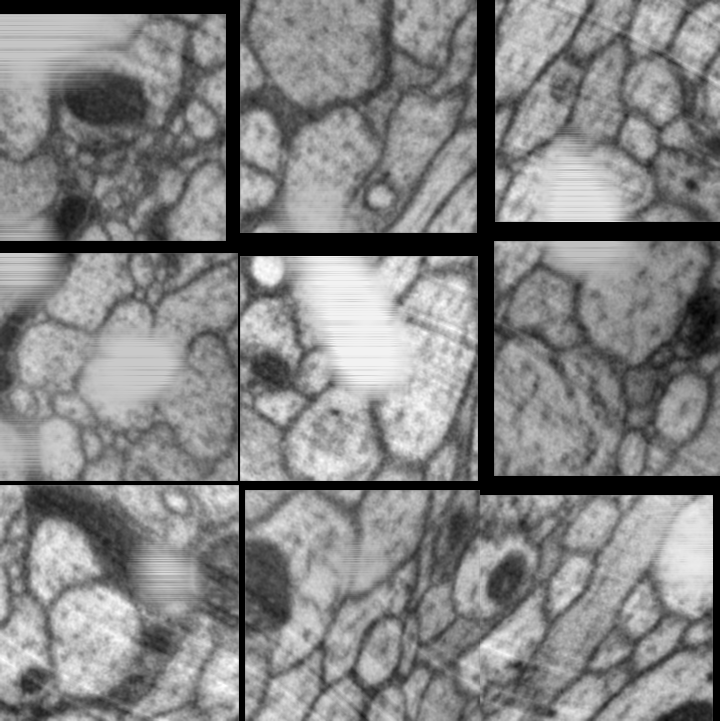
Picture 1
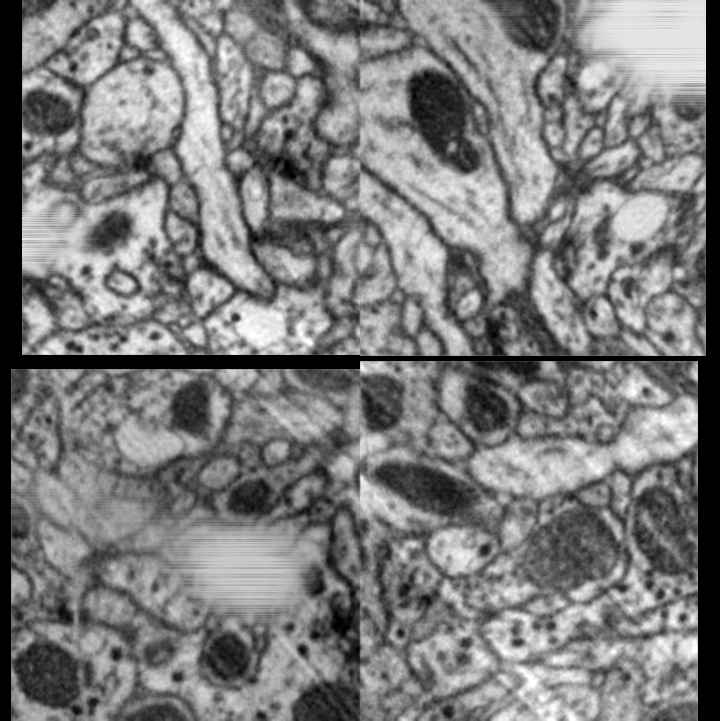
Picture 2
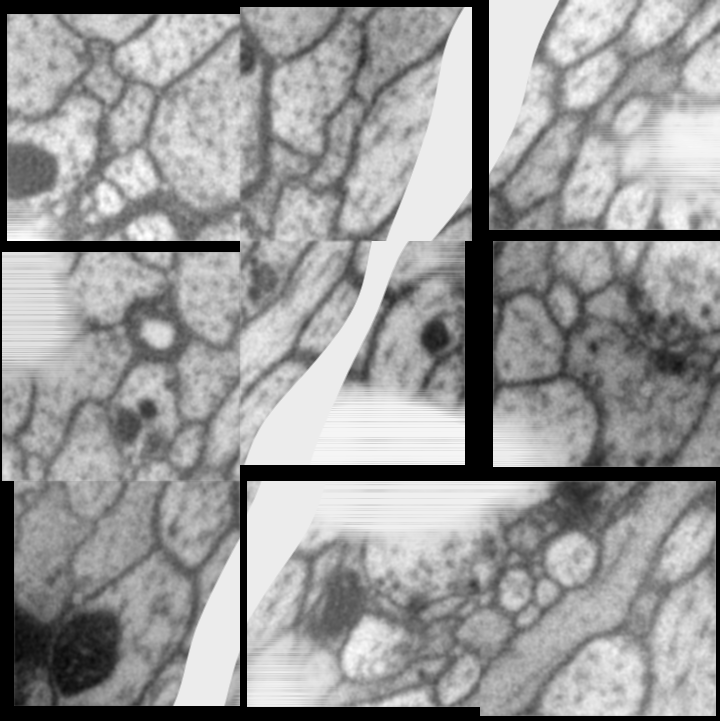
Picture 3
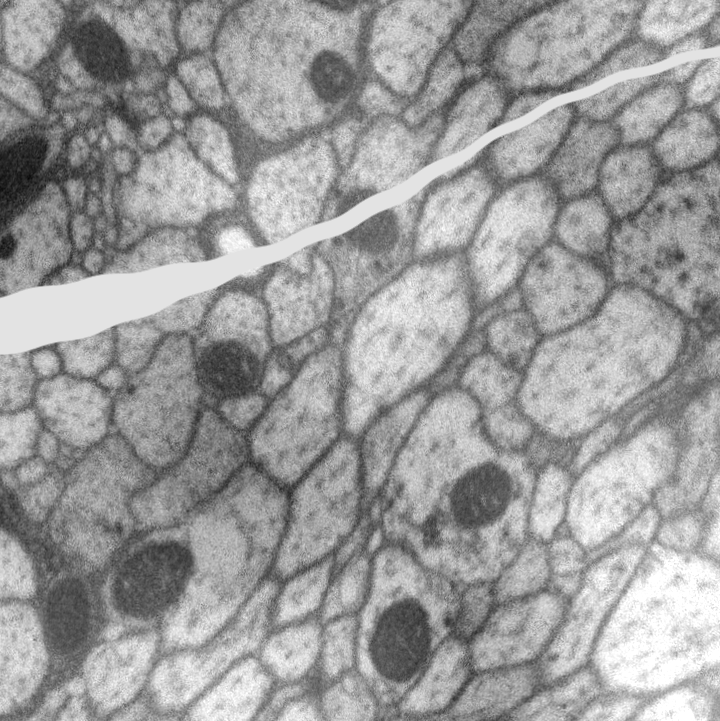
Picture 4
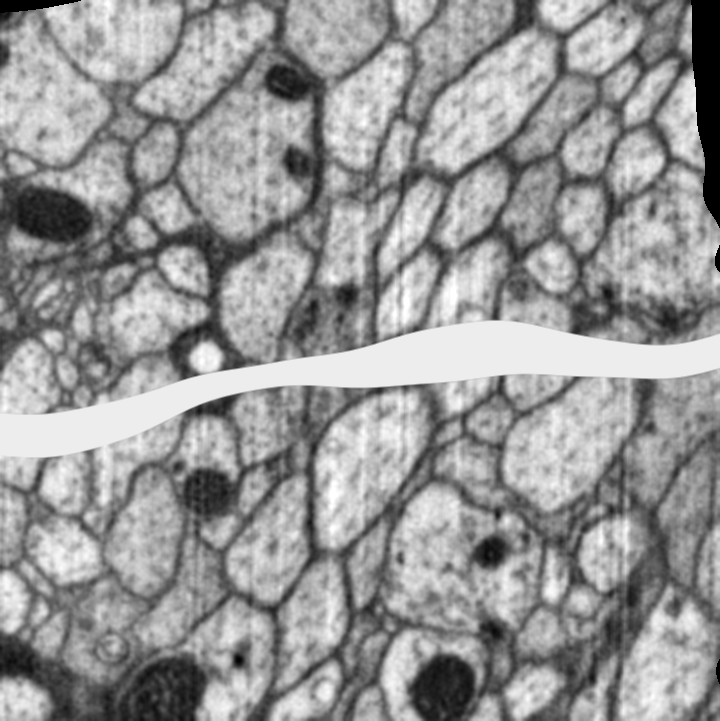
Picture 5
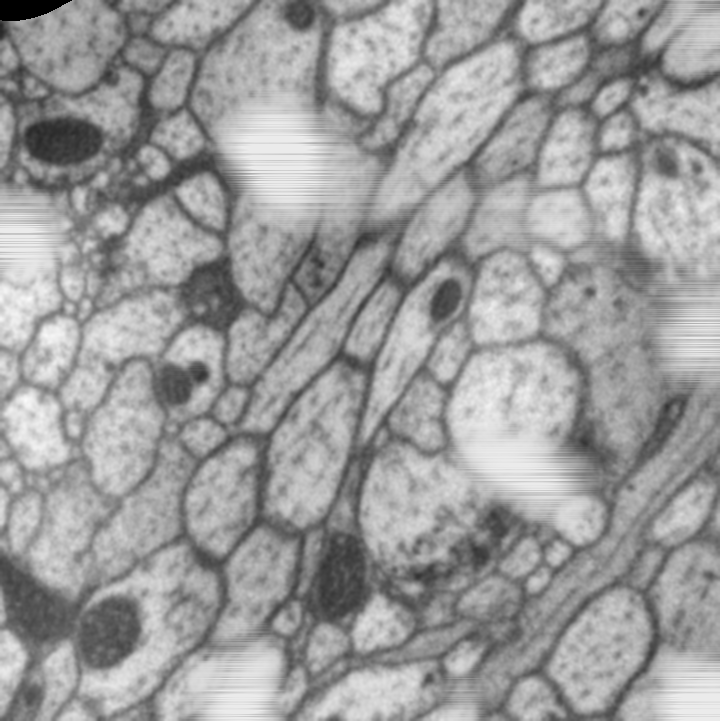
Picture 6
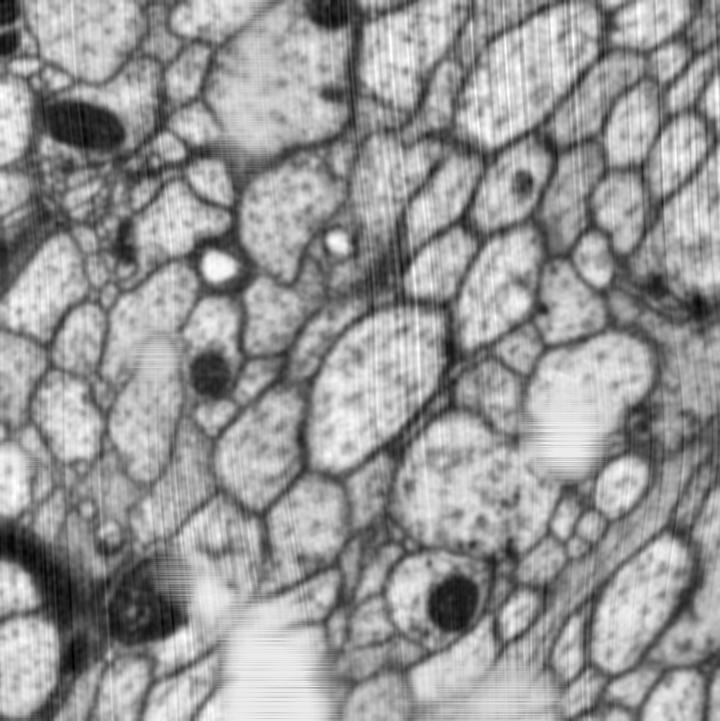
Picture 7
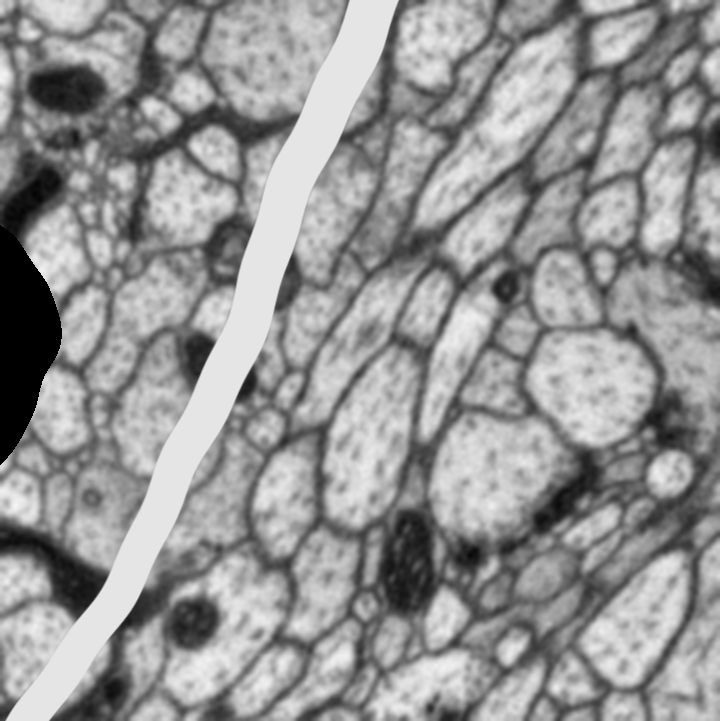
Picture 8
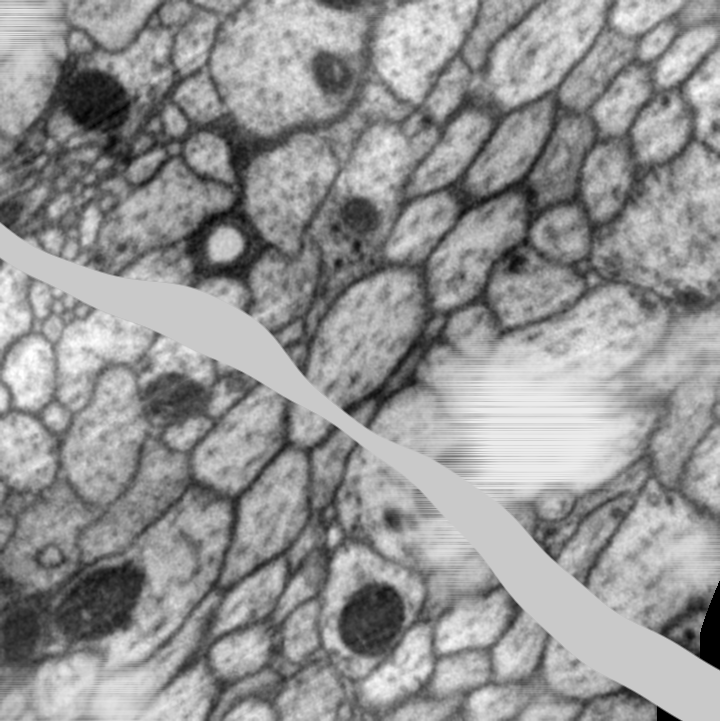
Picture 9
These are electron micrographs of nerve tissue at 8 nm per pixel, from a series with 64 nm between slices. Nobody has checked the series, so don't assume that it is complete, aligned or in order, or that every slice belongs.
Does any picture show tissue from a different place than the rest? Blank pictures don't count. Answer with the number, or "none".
2

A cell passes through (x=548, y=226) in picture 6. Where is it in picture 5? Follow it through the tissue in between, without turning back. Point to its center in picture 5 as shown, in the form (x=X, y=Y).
(x=582, y=210)

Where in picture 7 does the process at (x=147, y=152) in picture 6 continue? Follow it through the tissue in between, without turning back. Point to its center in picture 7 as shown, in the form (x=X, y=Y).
(x=164, y=144)

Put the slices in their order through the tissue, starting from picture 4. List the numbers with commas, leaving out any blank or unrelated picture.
4, 9, 5, 7, 1, 3, 6, 8

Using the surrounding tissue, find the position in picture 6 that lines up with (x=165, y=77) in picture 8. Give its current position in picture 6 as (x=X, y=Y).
(x=155, y=124)

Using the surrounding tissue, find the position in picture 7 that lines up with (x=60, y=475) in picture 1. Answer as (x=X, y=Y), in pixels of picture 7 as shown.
(x=7, y=510)

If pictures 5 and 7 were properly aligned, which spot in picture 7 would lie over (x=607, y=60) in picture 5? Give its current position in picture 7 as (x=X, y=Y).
(x=667, y=29)

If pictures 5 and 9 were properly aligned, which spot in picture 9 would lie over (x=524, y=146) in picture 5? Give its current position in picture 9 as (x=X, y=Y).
(x=555, y=107)

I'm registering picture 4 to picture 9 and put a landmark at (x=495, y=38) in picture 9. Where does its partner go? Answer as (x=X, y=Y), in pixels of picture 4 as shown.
(x=487, y=29)

